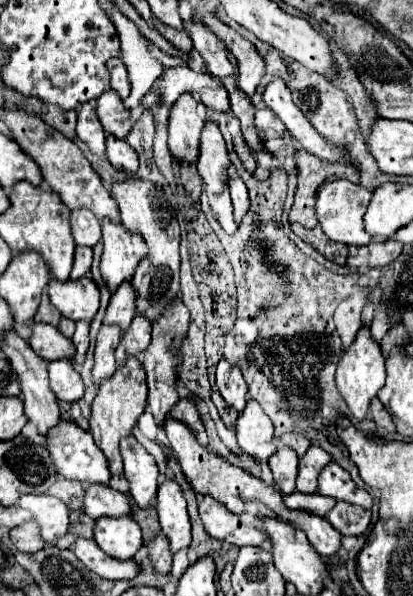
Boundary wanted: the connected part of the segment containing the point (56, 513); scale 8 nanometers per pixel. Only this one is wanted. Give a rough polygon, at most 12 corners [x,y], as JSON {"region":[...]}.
{"region":[[25,495],[45,543],[67,533],[69,509],[57,497]]}

